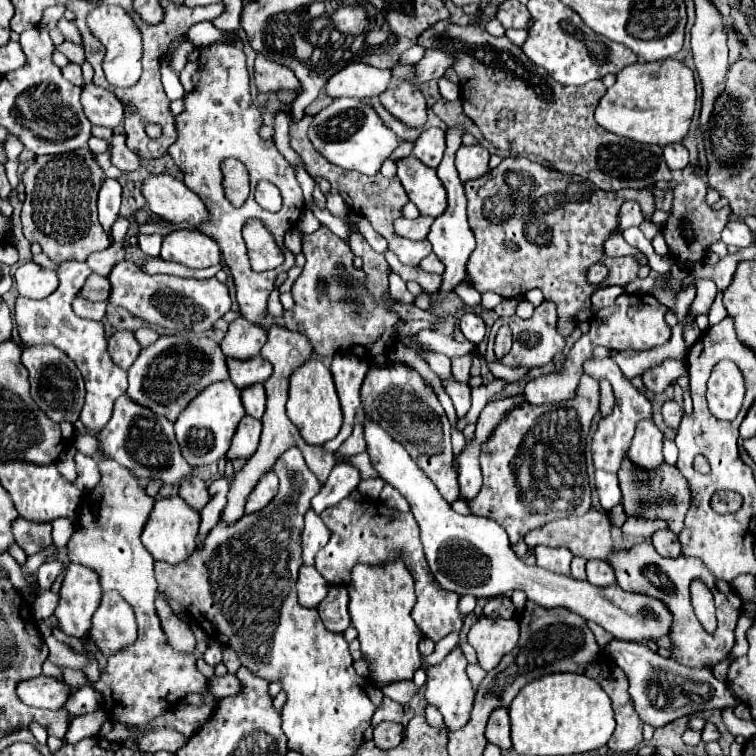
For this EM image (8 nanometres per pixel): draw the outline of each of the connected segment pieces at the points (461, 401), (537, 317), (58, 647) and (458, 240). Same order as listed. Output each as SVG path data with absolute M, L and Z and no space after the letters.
M448 378L448 380L442 380L442 388L452 398L458 418L464 418L466 412L470 410L470 386L464 382L456 382L454 378Z
M542 302L542 304L534 310L534 316L532 316L530 320L522 320L522 318L518 318L518 316L500 318L500 320L494 324L492 332L490 332L488 350L486 350L486 358L488 358L488 360L496 360L496 356L494 356L494 352L492 352L492 340L494 340L494 332L496 332L498 326L502 326L502 324L508 324L508 326L512 328L512 334L514 334L512 350L510 350L504 358L500 358L500 362L504 362L504 364L508 364L508 366L520 366L520 364L522 364L522 366L530 366L530 368L534 368L534 366L544 366L544 364L548 364L548 362L554 358L554 354L558 354L558 352L564 350L566 340L556 332L556 306L554 306L552 302Z
M53 635L45 640L49 649L47 660L51 663L71 669L84 670L84 654L73 652L65 643L58 641Z
M448 128L448 130L446 130L446 144L448 144L448 148L446 148L444 160L442 160L440 166L436 168L436 174L438 174L438 178L442 180L442 184L444 184L444 188L446 188L446 192L448 192L448 208L446 208L446 212L444 212L442 216L436 218L436 222L432 224L432 230L430 230L430 234L428 234L428 240L430 240L430 244L434 246L434 254L436 254L436 256L444 262L444 266L446 266L446 272L442 274L444 284L442 284L440 296L448 296L448 294L452 292L452 288L454 288L460 280L464 280L464 276L466 276L466 260L468 260L468 256L470 256L472 250L474 250L474 234L472 234L472 230L470 230L470 226L468 226L468 218L466 218L466 194L464 194L464 184L460 182L455 166L455 154L456 150L462 146L462 142L460 142L460 136L462 136L462 134L464 134L464 130L460 130L460 128Z

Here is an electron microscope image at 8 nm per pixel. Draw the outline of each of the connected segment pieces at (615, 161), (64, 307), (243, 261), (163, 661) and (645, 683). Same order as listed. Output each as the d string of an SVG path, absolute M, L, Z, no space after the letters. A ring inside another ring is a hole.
M442 20L440 24L434 24L434 28L424 32L418 44L424 48L448 48L456 56L454 70L462 78L460 80L462 110L480 128L484 138L498 150L540 156L546 162L550 162L552 168L564 174L578 174L582 178L588 178L602 190L620 190L620 188L640 190L656 184L658 180L666 180L666 182L672 180L670 168L666 166L660 146L638 144L634 140L606 132L596 124L594 110L598 106L598 100L606 92L602 80L594 80L584 86L562 86L556 80L552 80L544 72L544 68L532 64L524 56L522 48L512 44L506 36L494 38L482 26L478 28L474 24L458 26L452 24L450 20Z
M64 262L58 266L58 278L60 286L54 294L50 294L44 300L28 300L18 296L16 300L16 326L22 344L36 346L36 344L52 344L68 354L68 358L78 366L82 372L84 384L86 384L86 402L80 414L82 424L88 428L88 432L98 438L100 430L108 424L112 418L112 406L118 396L122 396L128 388L127 371L118 368L108 350L106 350L106 336L104 326L100 322L88 322L78 318L72 312L72 300L78 296L80 288L84 286L86 278L92 274L88 264L74 264Z
M212 44L206 48L194 48L188 56L186 72L180 72L180 80L186 88L184 104L186 110L176 116L176 128L178 128L178 140L172 144L168 154L172 156L174 164L184 174L184 184L192 188L208 206L208 222L202 222L198 230L206 236L210 236L222 250L224 262L228 264L234 284L236 284L236 300L240 314L256 324L264 326L264 320L268 316L266 302L274 288L274 278L280 272L288 272L294 266L294 254L284 248L284 236L292 228L292 224L298 222L300 214L304 212L304 196L300 190L300 184L296 182L294 168L284 160L284 156L278 152L272 140L262 140L258 136L258 128L262 126L262 118L258 108L252 104L250 88L248 88L248 70L246 70L246 58L244 52L226 46L226 44ZM224 158L238 158L250 172L250 198L244 202L244 206L234 208L222 190L222 170L220 162ZM258 180L270 180L276 184L282 192L284 206L280 212L268 212L260 208L260 204L254 200L254 186ZM250 216L256 216L268 224L268 228L274 232L276 242L282 246L282 252L286 256L286 262L268 272L252 272L248 264L246 246L242 240L242 226L244 220Z
M112 458L100 464L100 474L100 484L84 502L88 512L82 512L80 526L68 542L68 556L72 562L94 570L100 576L102 590L116 590L132 606L138 624L138 638L136 644L108 656L94 688L102 694L102 708L108 718L142 732L142 736L134 740L140 752L176 752L176 748L182 748L188 738L172 728L152 730L150 724L172 708L170 700L178 702L190 692L196 692L203 695L203 704L212 704L214 697L204 690L206 678L196 668L196 656L178 652L168 644L154 608L158 592L154 558L140 542L142 528L154 508L154 498L144 492L136 476L126 468L120 468Z
M612 640L604 652L626 672L630 688L628 694L634 702L634 708L644 724L650 724L652 728L662 728L682 716L692 716L704 710L724 710L734 708L740 704L740 700L734 696L734 692L728 688L726 682L716 680L708 668L684 668L682 664L676 664L670 658L660 656L658 652L652 652L644 644L636 642L618 642Z

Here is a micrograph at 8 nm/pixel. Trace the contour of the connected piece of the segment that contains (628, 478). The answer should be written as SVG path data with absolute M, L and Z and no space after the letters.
M626 458L622 470L618 472L618 480L622 488L622 504L628 516L636 516L636 512L640 512L640 518L650 518L650 520L662 518L668 522L668 528L676 534L680 532L680 528L684 528L690 490L688 482L684 480L684 476L680 476L676 466L662 464L656 470L656 476L644 476L644 472L636 472L636 468L632 468L632 462Z

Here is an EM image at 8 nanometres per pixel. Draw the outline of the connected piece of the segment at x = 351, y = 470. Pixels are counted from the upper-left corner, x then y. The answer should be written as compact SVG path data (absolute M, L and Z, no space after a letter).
M348 460L338 462L328 476L328 484L322 484L316 498L312 498L312 510L320 514L324 508L338 504L358 488L360 480L360 472Z

